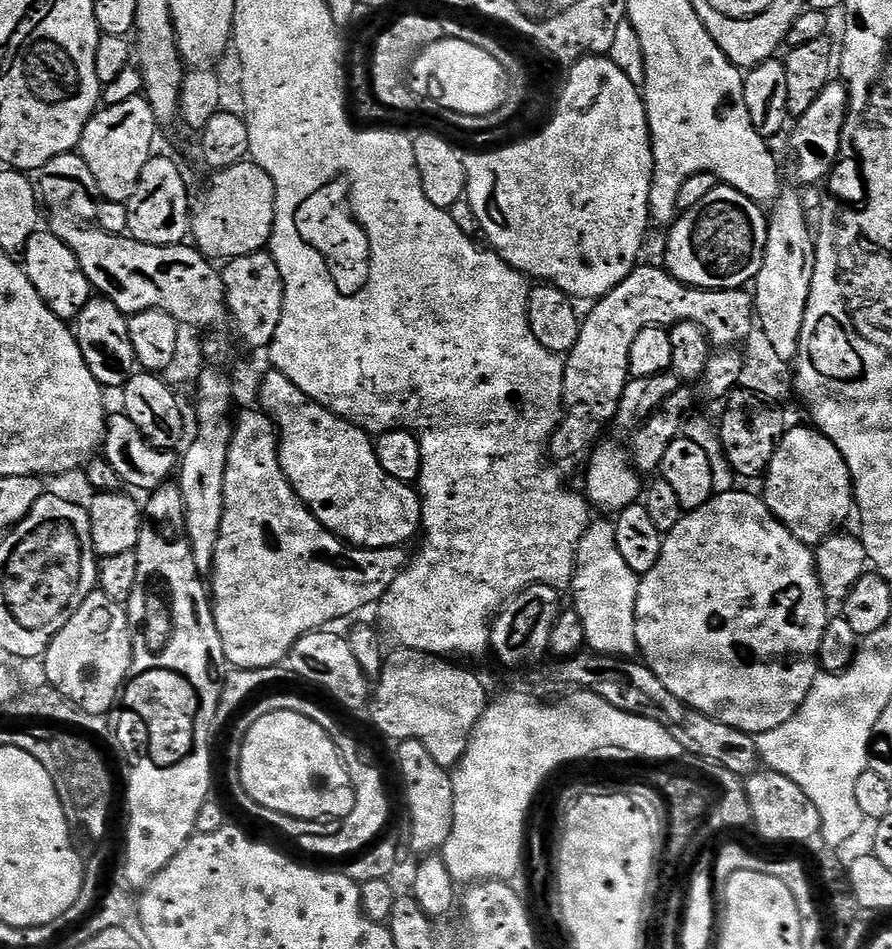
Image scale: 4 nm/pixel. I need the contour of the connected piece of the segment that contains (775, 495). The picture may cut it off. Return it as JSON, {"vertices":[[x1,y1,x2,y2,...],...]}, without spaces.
{"vertices":[[789,427,785,431,763,477,762,499,777,520,803,544,815,546,833,535,848,515,853,515,854,497,850,470,834,442,826,439,815,427,807,427]]}

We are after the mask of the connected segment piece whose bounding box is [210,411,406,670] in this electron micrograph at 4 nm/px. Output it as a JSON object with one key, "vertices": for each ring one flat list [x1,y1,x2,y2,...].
{"vertices":[[259,411,256,412,242,413,240,421,237,422,236,420,234,424,232,444,228,447,228,461,226,462,226,474,224,475,222,526,217,536,216,553,212,559,210,573,210,599,214,622,218,626,218,634,222,638,224,657,228,660,229,665,236,670,242,668,258,670,259,668,274,668,283,665,288,659,288,651,294,646,294,642,298,642,298,638,302,638,307,632,327,629,329,626,335,625,332,624,335,620,340,620,343,616,352,616,359,608,364,608,367,604,375,605,386,594,386,590,394,582,394,578,406,567,405,549,403,547,357,548,341,540,339,536,334,535,320,525,318,518,314,518,314,514,309,512,306,505,298,498,295,490,288,485,288,479,280,465,280,456,277,445,274,443,273,433,270,428,270,433,268,433,268,428,264,425,263,420,265,417]]}

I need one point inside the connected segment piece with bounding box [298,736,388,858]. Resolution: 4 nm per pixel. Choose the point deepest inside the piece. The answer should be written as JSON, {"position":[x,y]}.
{"position":[358,830]}

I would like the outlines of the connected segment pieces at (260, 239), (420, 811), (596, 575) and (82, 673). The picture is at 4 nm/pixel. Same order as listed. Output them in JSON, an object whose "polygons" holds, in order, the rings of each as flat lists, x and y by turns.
{"polygons":[[[251,162,219,169,204,192,204,201,192,213,194,246,213,262,227,262,269,247,274,230,276,191,266,170]],[[413,740,399,741,400,748,400,776,404,779,404,796,408,799,408,832,412,835,412,848,419,854,436,854,441,851,450,838,450,830,454,822,454,790,449,769,438,766,430,754,426,754,426,746]],[[593,519,576,547,576,569,572,575,571,607,582,618,584,643,601,656,637,655,636,647,636,592,640,577,622,559,616,541,616,525,611,519]],[[99,590,92,592,74,610,74,618,54,634,42,657,44,676,70,702,90,714,104,716,121,699,124,681,132,665,132,627,128,625,125,605,106,598]]]}

